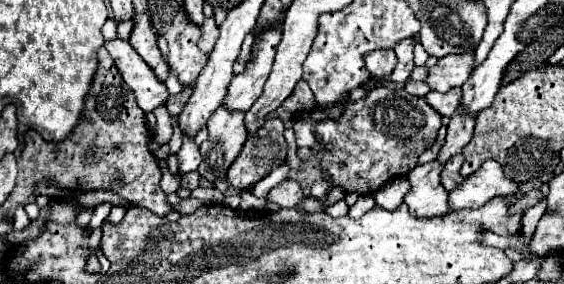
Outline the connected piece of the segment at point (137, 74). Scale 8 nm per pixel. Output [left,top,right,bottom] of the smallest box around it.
[103,39,169,113]

